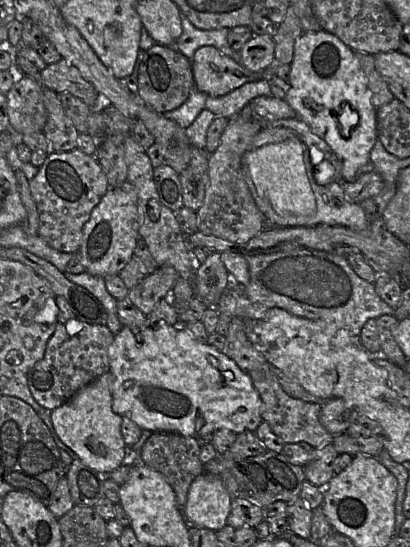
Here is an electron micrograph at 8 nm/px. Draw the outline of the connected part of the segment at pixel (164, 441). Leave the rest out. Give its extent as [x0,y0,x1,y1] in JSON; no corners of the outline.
[139,432,204,517]

